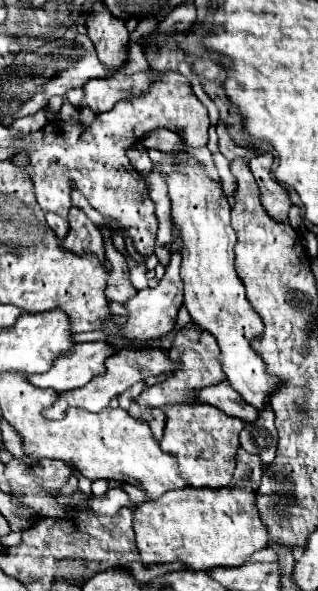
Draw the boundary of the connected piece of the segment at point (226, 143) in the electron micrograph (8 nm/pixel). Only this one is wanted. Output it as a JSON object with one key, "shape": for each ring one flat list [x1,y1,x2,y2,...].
{"shape":[[219,120,216,131,218,134,218,148,222,151,230,161,236,159,236,157,254,157,255,151,249,147,240,147,233,143,226,130,225,124]]}

